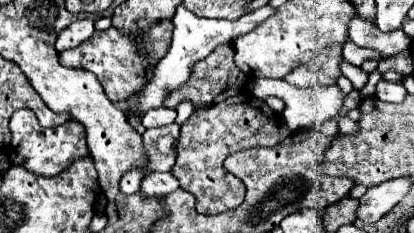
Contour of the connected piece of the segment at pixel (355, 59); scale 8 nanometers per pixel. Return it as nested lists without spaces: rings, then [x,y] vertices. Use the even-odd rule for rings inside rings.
[[[352,41],[344,43],[344,59],[356,67],[360,67],[366,59],[378,59],[378,53],[370,53],[370,49],[358,49],[358,45],[354,45]]]

